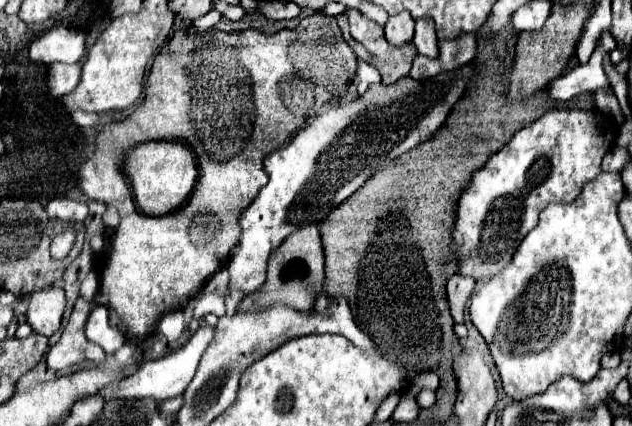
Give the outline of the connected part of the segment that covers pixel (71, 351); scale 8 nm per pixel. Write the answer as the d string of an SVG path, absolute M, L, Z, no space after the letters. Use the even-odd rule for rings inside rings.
M79 297L69 317L69 323L63 329L61 339L47 353L47 365L51 369L67 369L85 359L95 363L105 361L105 351L85 337L85 321L89 311L89 303Z

